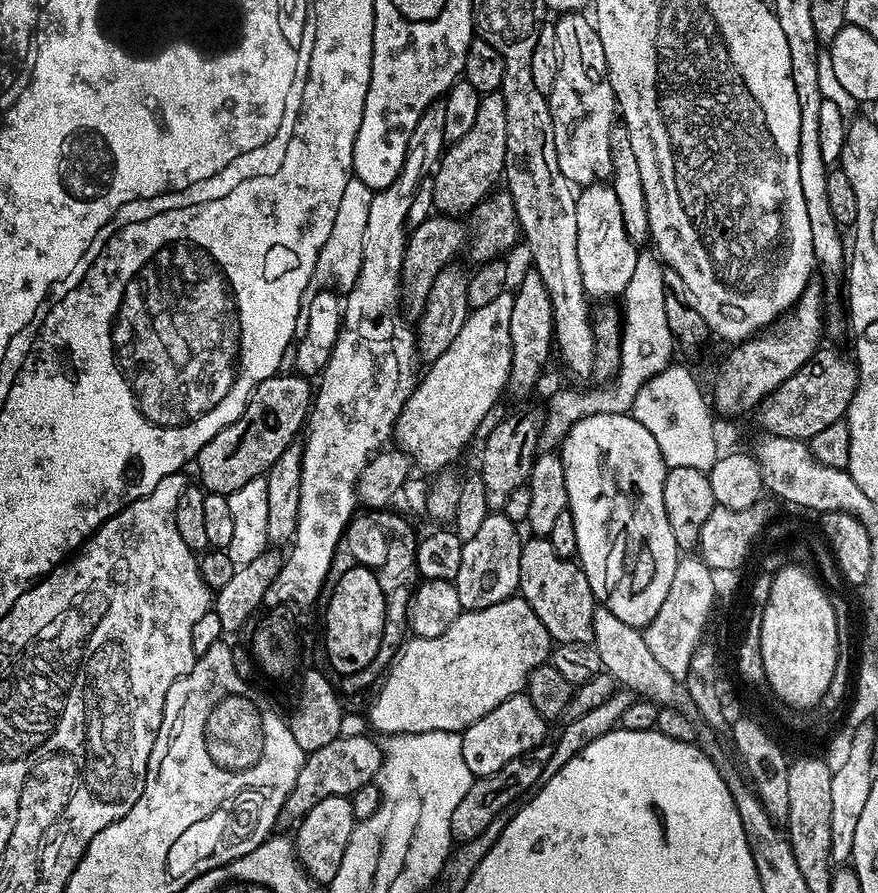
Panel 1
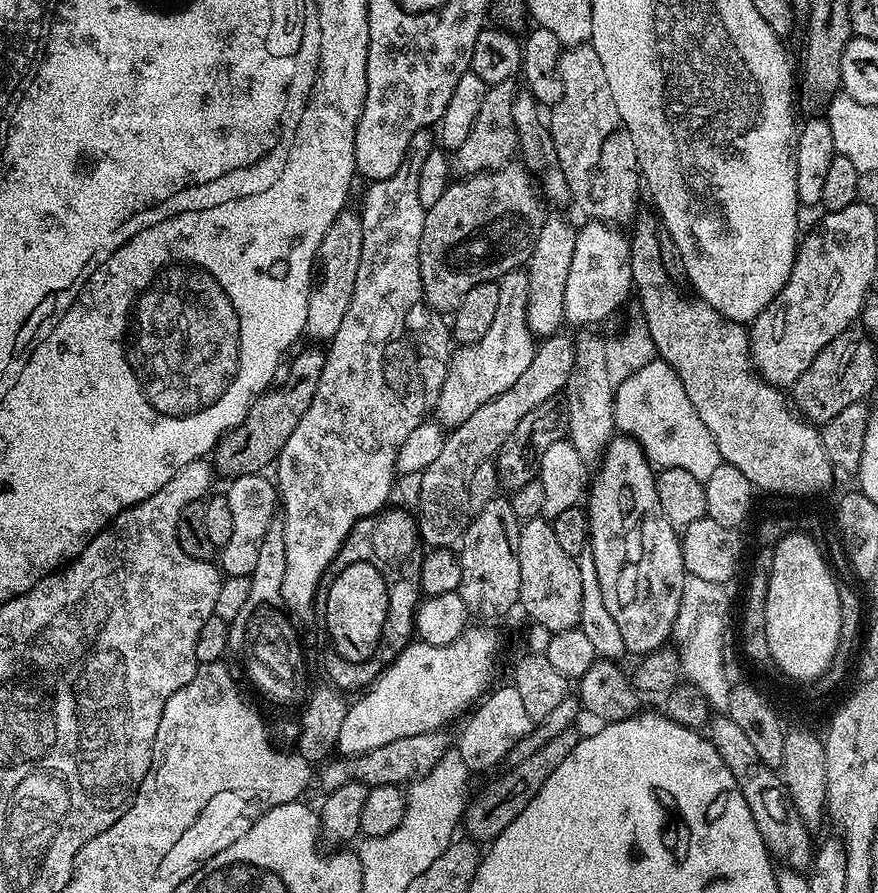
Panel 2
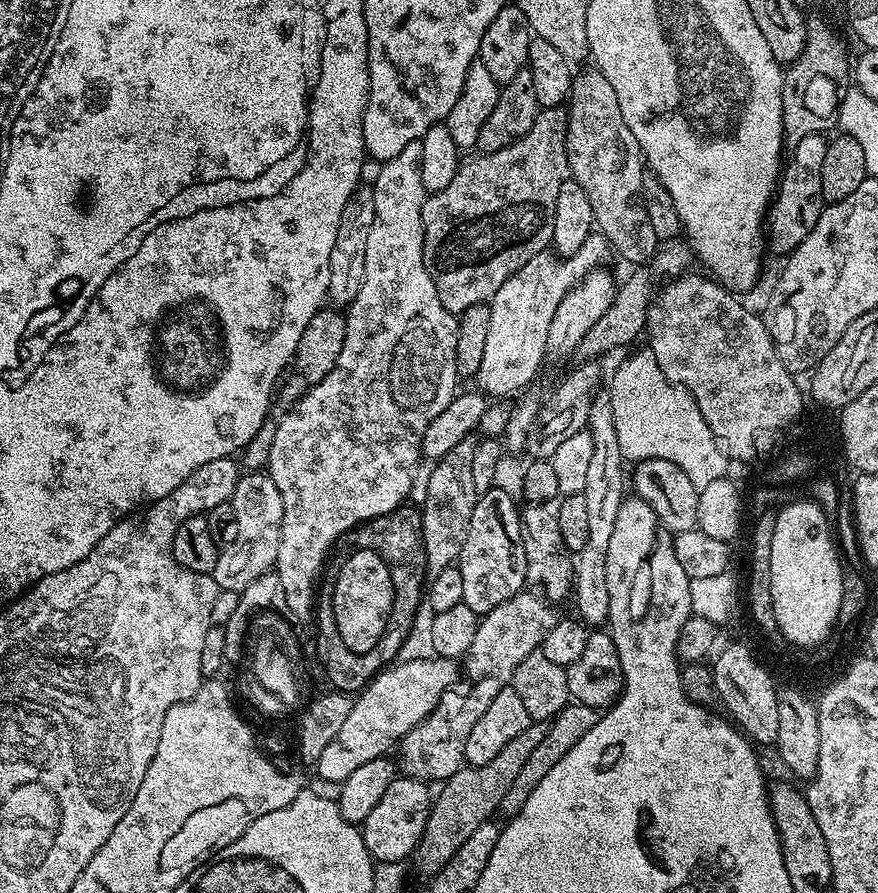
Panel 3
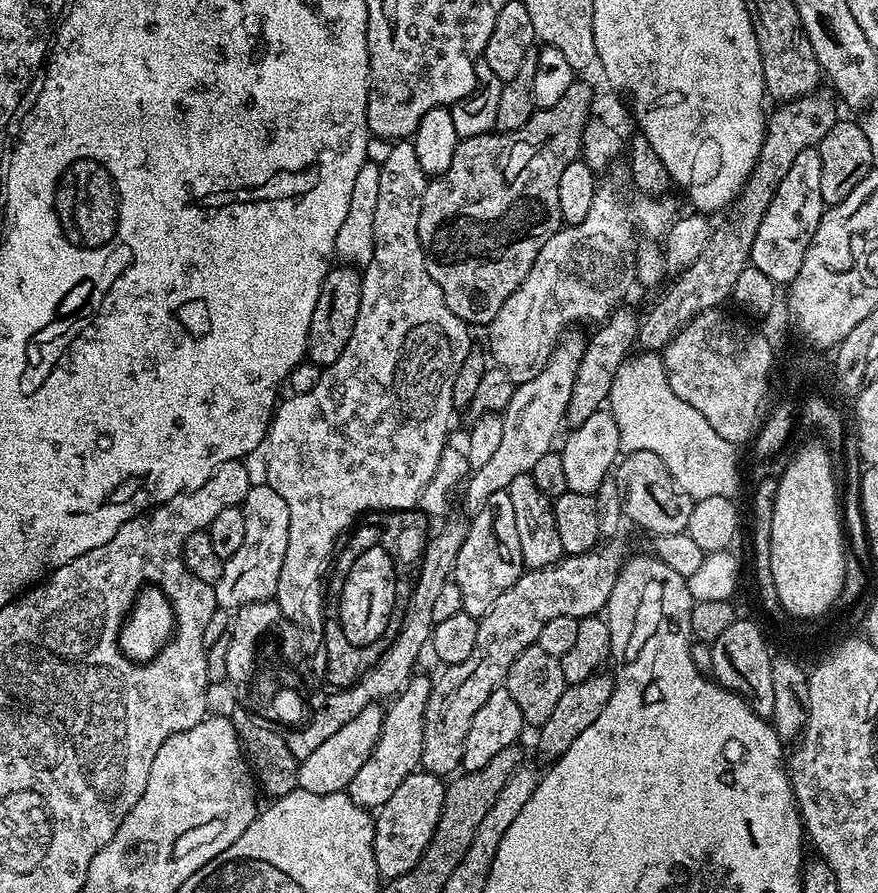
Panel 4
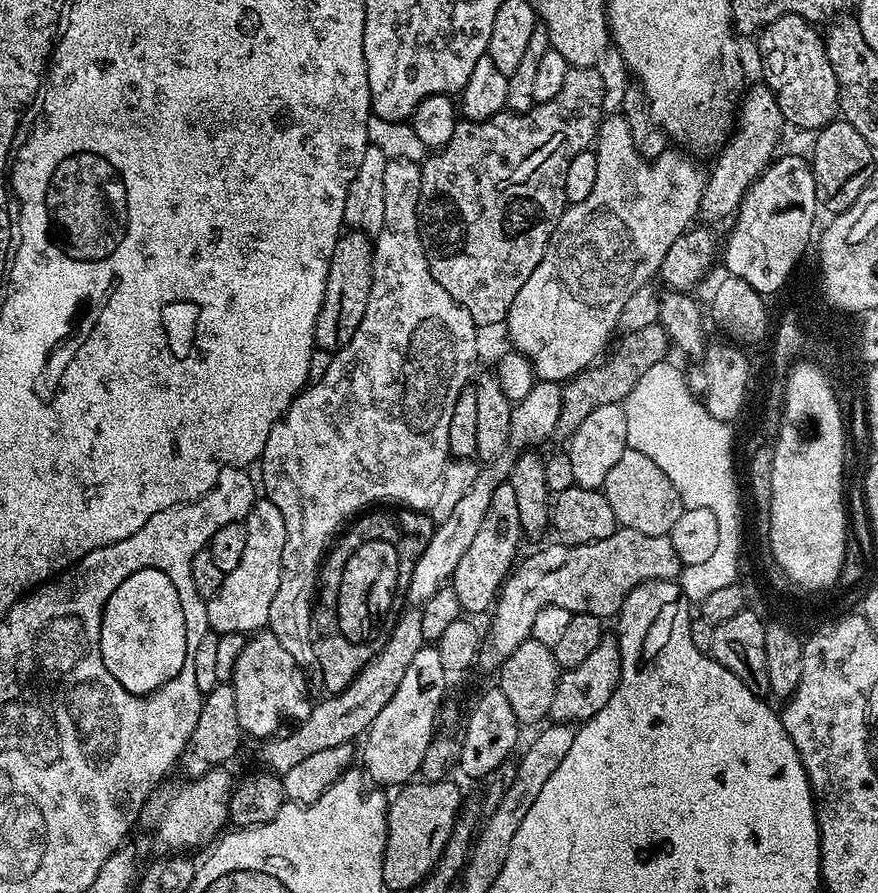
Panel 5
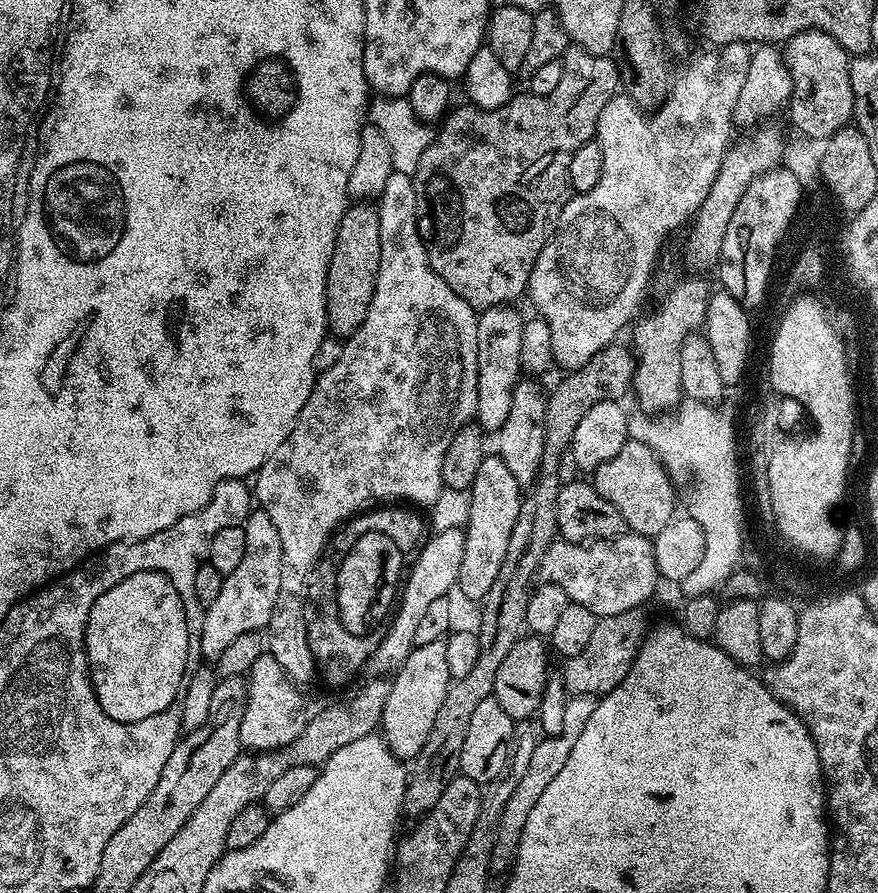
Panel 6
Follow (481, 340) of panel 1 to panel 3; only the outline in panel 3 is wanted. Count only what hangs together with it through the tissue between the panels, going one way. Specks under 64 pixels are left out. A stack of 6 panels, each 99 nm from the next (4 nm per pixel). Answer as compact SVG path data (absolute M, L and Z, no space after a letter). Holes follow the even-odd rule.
M593 234L586 238L586 242L582 242L582 246L578 246L574 254L563 258L552 250L536 252L534 258L526 262L526 266L510 274L510 278L506 278L506 282L498 286L498 290L492 295L490 301L490 334L486 337L482 364L475 374L475 379L480 380L478 388L481 393L492 398L504 398L500 396L514 391L515 388L526 387L539 374L540 363L546 360L546 338L550 334L550 322L554 322L554 310L558 310L558 302L566 298L566 294L587 272L593 272L595 268L601 267L607 256L610 256L608 241L599 234Z

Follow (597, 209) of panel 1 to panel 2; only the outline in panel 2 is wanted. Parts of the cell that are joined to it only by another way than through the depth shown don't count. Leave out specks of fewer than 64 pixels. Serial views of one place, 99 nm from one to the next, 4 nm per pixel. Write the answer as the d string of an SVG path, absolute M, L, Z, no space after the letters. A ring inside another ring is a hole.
M589 219L588 224L579 225L577 234L576 234L576 242L574 244L574 258L570 262L570 274L566 274L566 298L564 299L564 319L565 321L571 322L573 320L576 324L584 324L580 326L596 326L592 324L596 324L599 320L604 320L608 315L611 314L612 311L615 310L616 307L619 306L620 303L623 302L627 296L630 296L630 293L633 291L632 286L632 271L630 270L630 250L628 249L629 237L627 235L624 236L619 227L606 224L602 220Z

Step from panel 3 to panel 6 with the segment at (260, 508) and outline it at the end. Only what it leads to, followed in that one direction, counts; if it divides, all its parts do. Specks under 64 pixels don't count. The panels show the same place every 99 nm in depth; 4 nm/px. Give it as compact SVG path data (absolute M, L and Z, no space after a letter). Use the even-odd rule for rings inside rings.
M253 510L242 526L246 530L246 550L242 553L242 562L224 577L218 597L205 607L199 646L201 657L205 661L210 660L208 662L216 662L241 634L267 627L277 601L278 586L282 586L282 538L278 538L278 529L274 522L270 522L270 514Z

